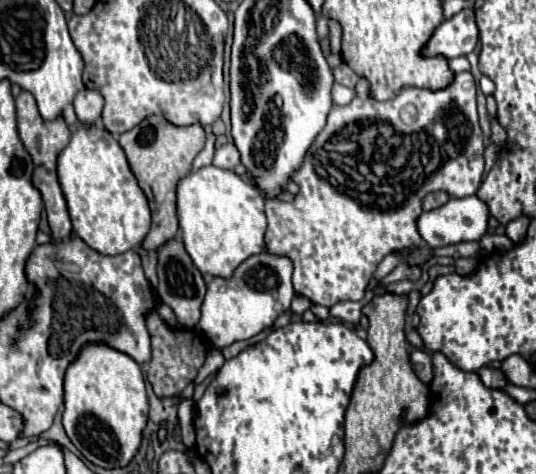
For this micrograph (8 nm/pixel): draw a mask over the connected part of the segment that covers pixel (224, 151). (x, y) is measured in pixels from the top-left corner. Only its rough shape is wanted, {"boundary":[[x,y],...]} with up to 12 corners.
{"boundary":[[233,142],[215,150],[213,164],[235,170],[239,166],[239,152]]}

